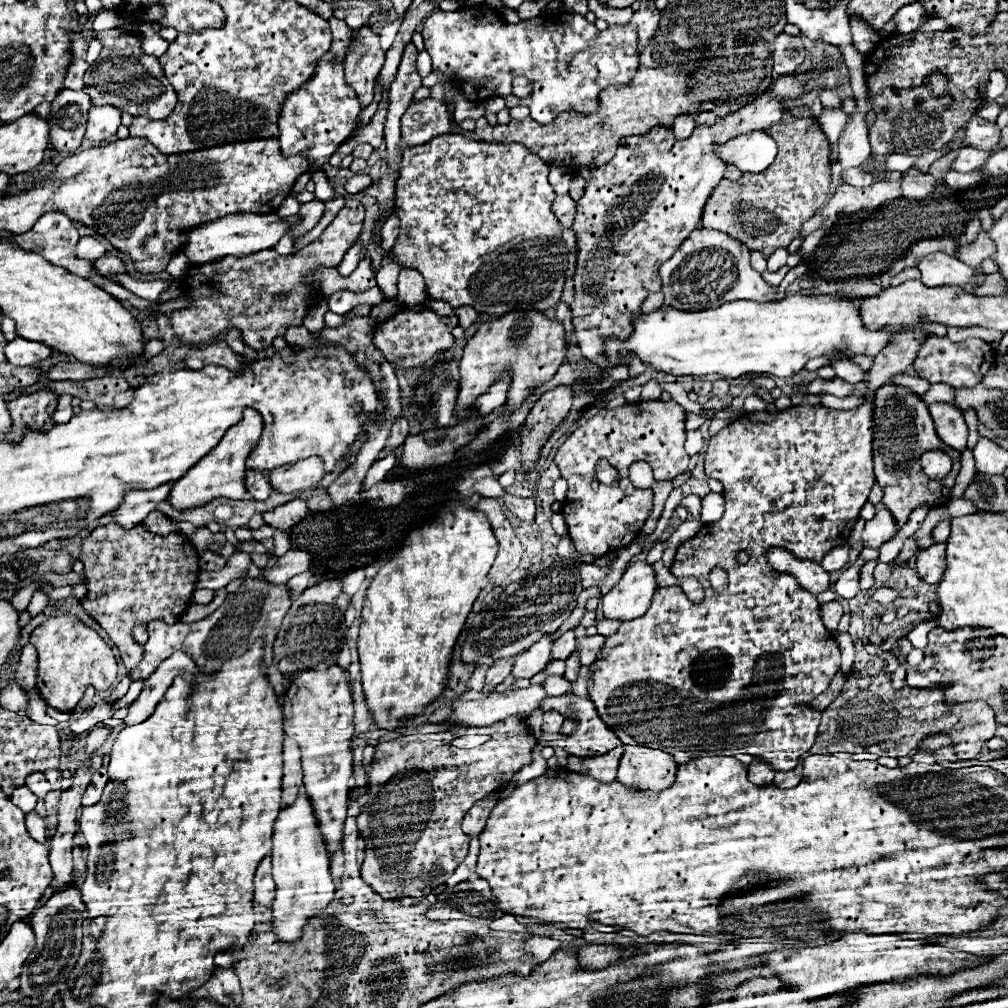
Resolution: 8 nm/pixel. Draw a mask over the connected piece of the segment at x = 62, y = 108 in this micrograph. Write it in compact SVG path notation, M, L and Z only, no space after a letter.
M64 88L56 96L56 102L52 102L48 116L48 148L64 154L74 154L84 140L84 122L88 120L90 106L92 102L88 102L88 94Z

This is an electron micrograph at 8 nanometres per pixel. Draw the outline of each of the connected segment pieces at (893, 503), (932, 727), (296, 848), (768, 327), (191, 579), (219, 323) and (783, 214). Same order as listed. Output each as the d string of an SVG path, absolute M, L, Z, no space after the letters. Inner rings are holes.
M886 384L880 386L876 392L876 410L874 410L874 472L876 482L884 490L884 506L890 510L890 514L896 520L898 530L908 522L908 516L914 508L920 506L940 506L942 504L942 486L948 486L952 490L956 474L960 470L960 454L952 450L950 446L944 446L940 438L936 436L928 406L922 402L920 396L912 394L910 390ZM928 450L942 450L956 462L956 474L950 472L950 478L942 480L930 480L922 466L920 456Z
M884 672L874 678L850 676L838 698L822 712L816 742L801 758L838 752L872 752L878 756L904 758L912 750L918 750L926 736L938 732L954 738L954 750L960 758L976 758L984 742L996 736L996 728L994 710L982 700L948 706L940 688L922 690L904 686L902 690L894 690L890 674Z
M306 794L280 810L274 824L274 850L272 850L272 876L276 884L276 898L272 904L272 924L278 942L298 942L306 922L320 914L334 898L334 882L330 876L330 858L324 848L322 834L316 824L312 804Z
M792 294L774 304L736 300L736 302L724 302L724 306L720 308L700 310L700 312L682 312L670 306L660 306L650 314L640 312L632 316L634 330L628 340L620 342L616 336L608 336L604 340L604 356L608 360L608 366L618 366L618 364L628 364L630 354L636 354L644 364L650 364L654 370L672 376L718 374L722 378L738 378L744 374L766 374L776 378L790 378L804 368L808 358L816 356L830 358L838 348L844 350L846 354L866 354L874 358L886 346L892 332L866 330L860 320L858 306L860 300L846 300L832 294L826 296Z
M114 522L96 528L82 540L78 560L84 564L88 590L80 604L106 630L128 670L144 656L144 648L132 640L132 628L158 618L170 624L178 622L190 606L200 574L198 550L186 536L176 532L158 536L142 526L126 530Z
M348 198L322 236L294 256L280 256L274 248L268 248L246 258L224 258L220 262L192 266L184 280L184 292L192 296L192 306L168 314L176 336L188 344L206 344L234 326L242 330L244 342L256 352L268 348L272 340L276 336L284 336L290 326L302 326L306 312L318 298L316 288L302 282L302 278L316 266L338 266L348 248L356 244L364 217L363 205L354 198ZM282 292L288 296L278 298Z
M784 110L780 122L766 128L766 132L778 144L776 160L760 174L744 174L738 182L722 180L710 194L704 212L702 212L702 228L712 228L718 232L728 234L730 238L746 244L750 250L762 252L766 258L778 250L788 248L790 242L800 234L802 224L816 214L828 200L830 200L830 184L832 184L832 170L830 170L830 148L828 138L820 130L820 124L814 118L794 118L788 110Z

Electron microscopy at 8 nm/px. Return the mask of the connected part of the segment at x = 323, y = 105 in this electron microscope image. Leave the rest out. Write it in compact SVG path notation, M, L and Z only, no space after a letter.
M330 18L332 26L332 48L318 62L316 74L300 90L284 100L284 110L280 114L280 146L284 156L302 154L312 166L324 166L336 148L346 142L356 130L356 118L360 114L360 104L354 90L344 82L344 58L351 43L352 30L344 20Z

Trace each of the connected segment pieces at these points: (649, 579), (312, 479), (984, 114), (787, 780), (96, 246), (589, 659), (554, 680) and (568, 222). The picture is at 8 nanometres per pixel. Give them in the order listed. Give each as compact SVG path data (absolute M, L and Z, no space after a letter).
M634 562L626 568L620 582L602 598L602 614L610 620L634 620L644 616L656 592L654 568Z
M306 458L288 466L276 468L268 474L268 482L276 492L298 492L314 488L324 476L324 464L320 458Z
M988 102L988 104L984 104L980 110L978 110L978 116L980 118L984 118L984 120L996 120L998 118L998 114L1000 114L1000 106L996 104L996 102Z
M802 762L798 764L798 768L794 772L776 772L774 784L778 788L794 788L800 780L802 780Z
M84 236L84 238L80 238L80 242L78 242L74 254L76 254L76 258L84 258L84 260L94 262L96 258L104 256L106 252L104 252L104 246L102 246L96 238L92 238L92 236Z
M578 626L574 634L576 634L576 652L578 652L578 658L580 658L580 664L590 666L596 660L596 654L600 652L606 638L600 636L600 634L588 636L584 626Z
M548 676L542 686L548 696L560 696L560 694L568 694L571 683L564 676Z
M568 194L556 196L556 200L552 202L552 212L554 212L554 216L558 218L558 222L564 228L570 228L572 226L572 218L576 214L576 202Z

